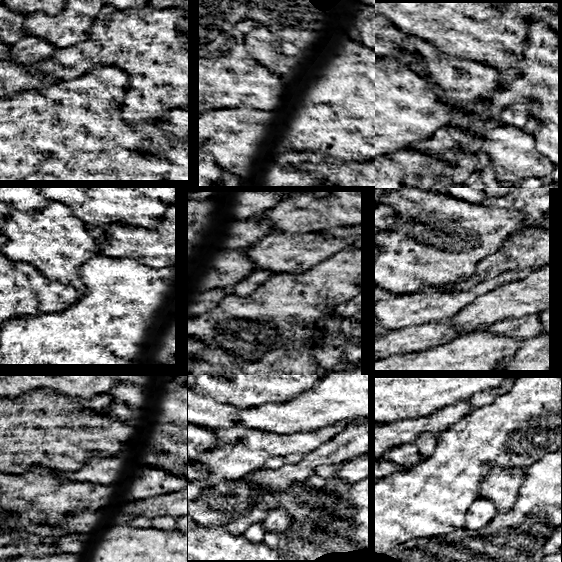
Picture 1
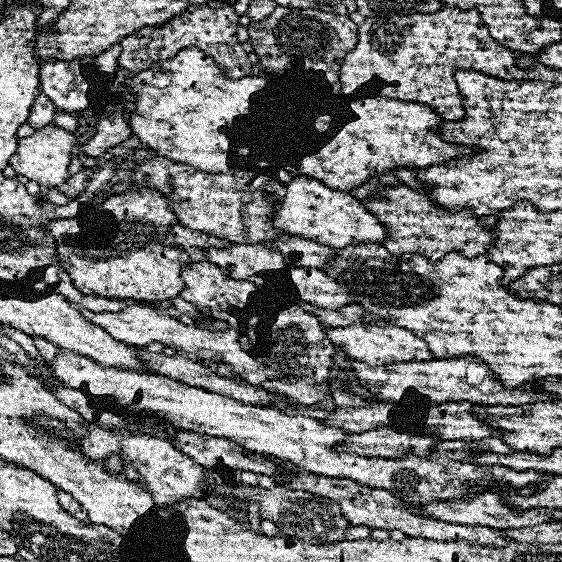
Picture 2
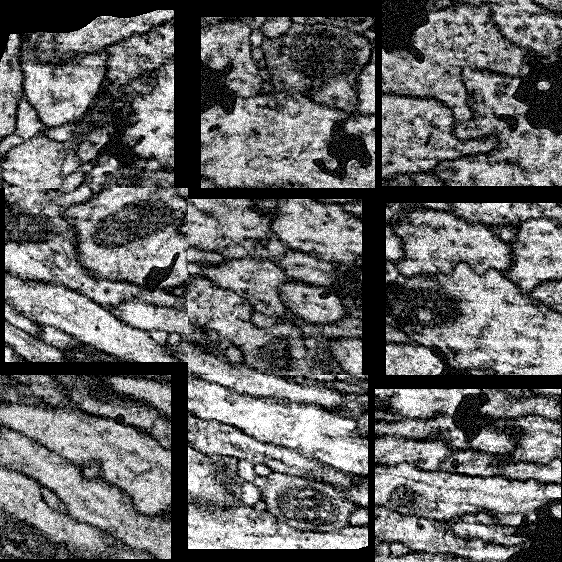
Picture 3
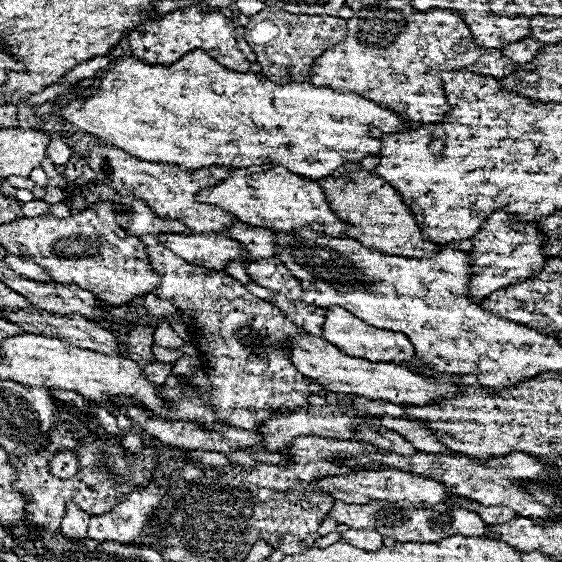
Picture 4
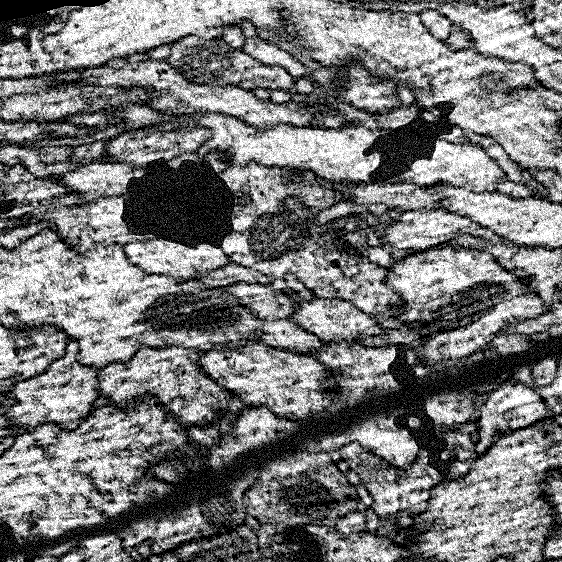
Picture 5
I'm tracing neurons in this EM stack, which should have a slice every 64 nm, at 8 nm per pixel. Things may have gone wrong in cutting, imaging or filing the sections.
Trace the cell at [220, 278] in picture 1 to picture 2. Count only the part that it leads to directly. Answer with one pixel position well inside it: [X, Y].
[308, 285]

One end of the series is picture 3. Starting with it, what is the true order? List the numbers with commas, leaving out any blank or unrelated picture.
3, 2, 5, 1, 4

